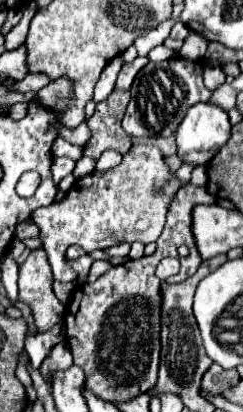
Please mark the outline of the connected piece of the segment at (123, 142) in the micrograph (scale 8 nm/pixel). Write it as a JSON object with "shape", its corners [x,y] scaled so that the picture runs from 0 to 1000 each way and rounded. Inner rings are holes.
{"shape":[[[465,221],[432,245],[391,260],[391,274],[358,289],[374,337],[342,357],[342,376],[407,386],[407,376],[440,362],[473,362],[498,376],[531,367],[539,333],[498,308],[498,289],[514,279],[531,240],[539,231],[523,221]]]}

